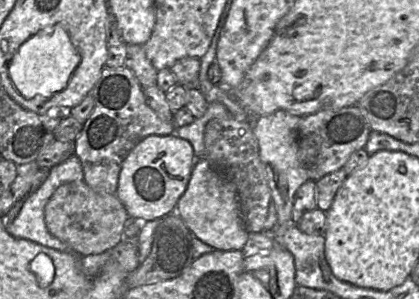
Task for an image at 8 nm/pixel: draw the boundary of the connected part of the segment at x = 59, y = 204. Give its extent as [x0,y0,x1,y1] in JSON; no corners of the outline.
[44,181,129,256]

